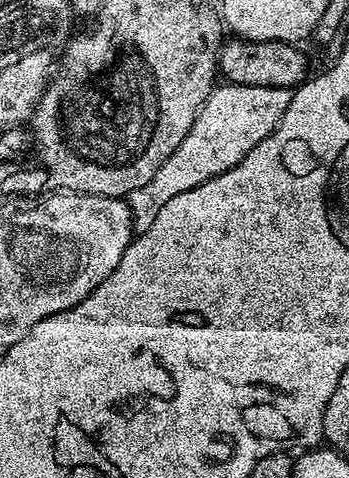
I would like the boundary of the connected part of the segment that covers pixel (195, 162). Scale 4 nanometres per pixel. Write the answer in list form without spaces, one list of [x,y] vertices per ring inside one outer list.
[[[216,84],[215,90],[205,99],[193,127],[189,127],[189,135],[181,139],[181,147],[161,163],[157,175],[145,183],[145,187],[137,187],[137,191],[128,193],[125,200],[131,209],[131,224],[136,234],[141,234],[157,219],[157,211],[173,199],[173,195],[181,195],[181,191],[193,191],[193,187],[201,187],[209,179],[229,171],[237,163],[261,143],[275,130],[281,115],[291,102],[292,90],[281,87],[253,87],[252,85]]]

